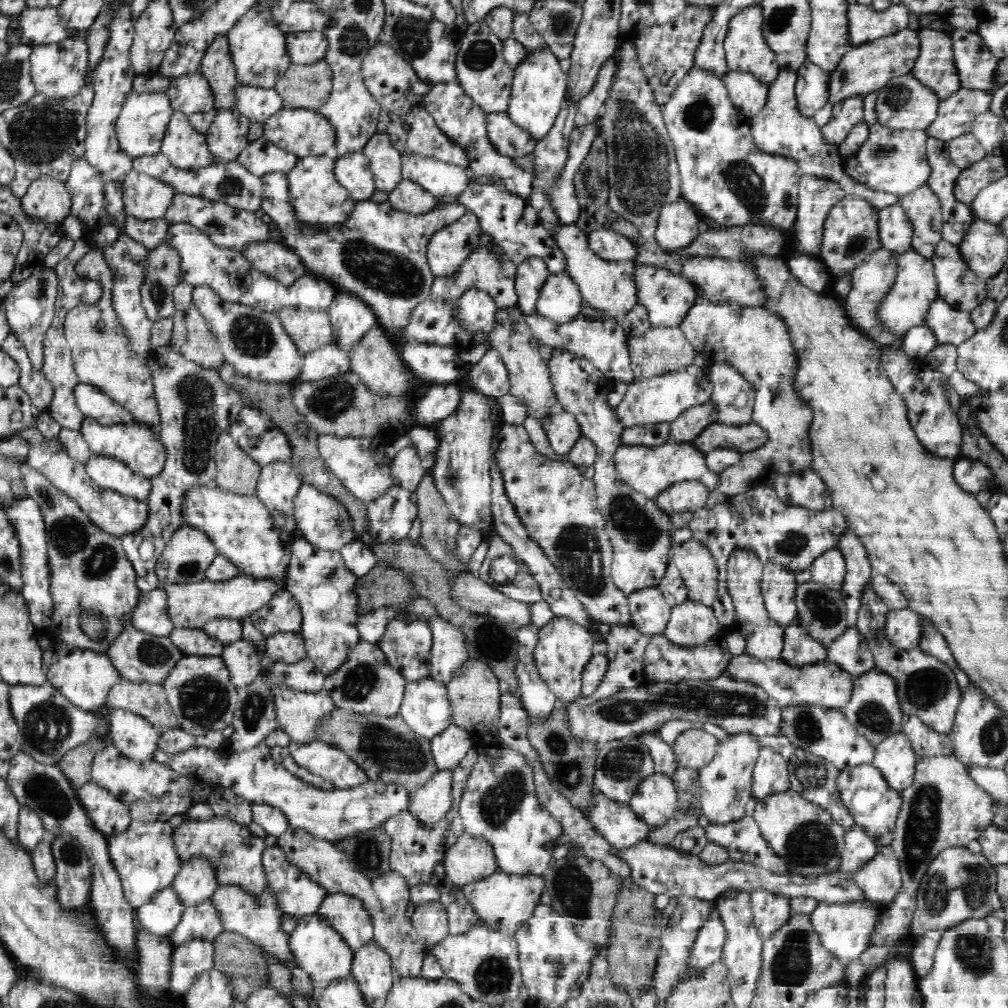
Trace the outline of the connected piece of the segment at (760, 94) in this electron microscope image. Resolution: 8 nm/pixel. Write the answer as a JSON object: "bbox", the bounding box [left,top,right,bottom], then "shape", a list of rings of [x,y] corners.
{"bbox":[720,71,767,118],"shape":[[[740,71],[724,72],[720,76],[732,105],[750,118],[755,117],[765,106],[767,86],[752,75]]]}

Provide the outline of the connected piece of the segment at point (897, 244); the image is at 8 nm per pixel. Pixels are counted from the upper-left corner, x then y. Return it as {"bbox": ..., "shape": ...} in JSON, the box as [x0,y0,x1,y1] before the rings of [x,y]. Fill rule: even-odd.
{"bbox":[876,204,912,255],"shape":[[[899,204],[876,212],[876,224],[881,248],[899,255],[911,249],[912,225]]]}

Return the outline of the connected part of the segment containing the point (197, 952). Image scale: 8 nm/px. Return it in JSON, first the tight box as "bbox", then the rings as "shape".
{"bbox":[170,940,213,998],"shape":[[[195,940],[183,944],[171,954],[170,990],[176,998],[192,986],[196,977],[213,967],[213,946],[206,941]]]}

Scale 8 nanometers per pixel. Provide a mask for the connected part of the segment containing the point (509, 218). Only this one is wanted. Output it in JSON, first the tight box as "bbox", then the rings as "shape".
{"bbox":[456,185,567,274],"shape":[[[474,185],[456,196],[456,200],[476,213],[481,230],[494,237],[495,243],[503,250],[506,260],[520,266],[531,258],[538,258],[552,274],[567,272],[567,260],[564,253],[556,246],[551,232],[541,223],[538,213],[529,204],[529,200],[520,195],[492,185]]]}

